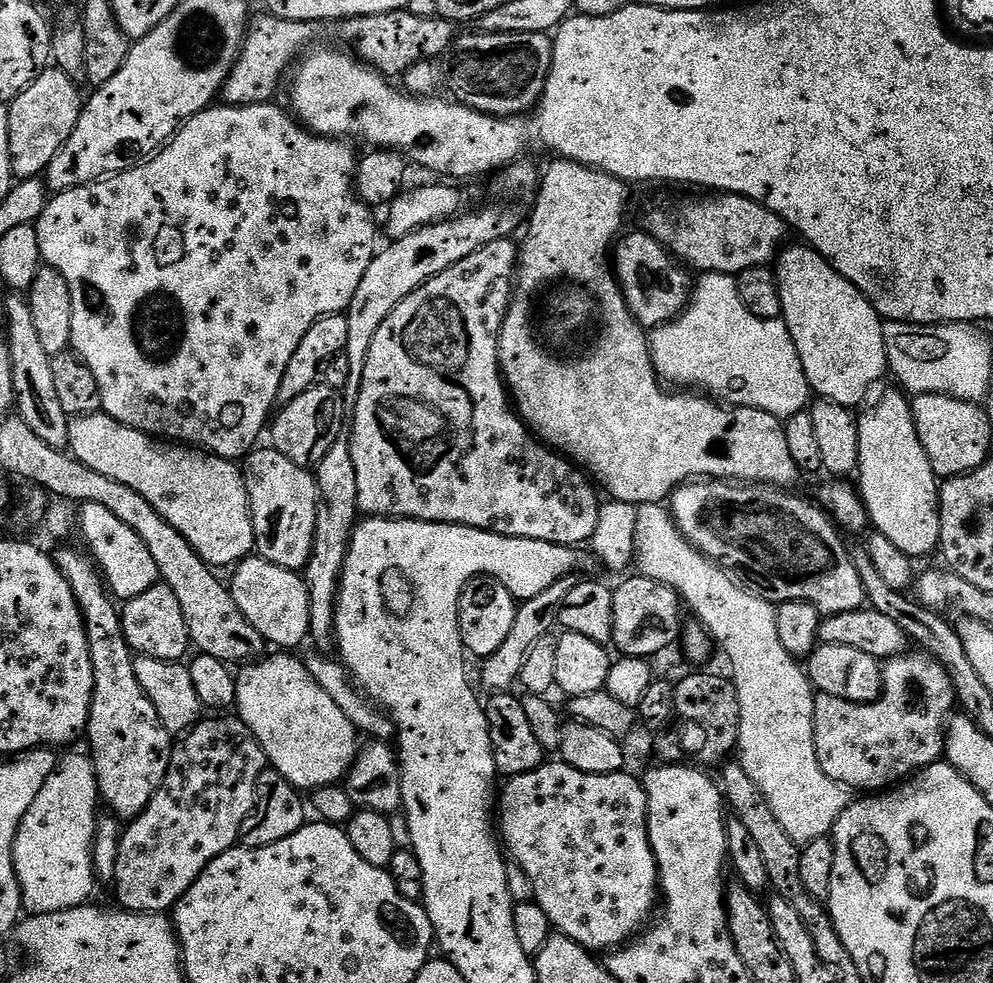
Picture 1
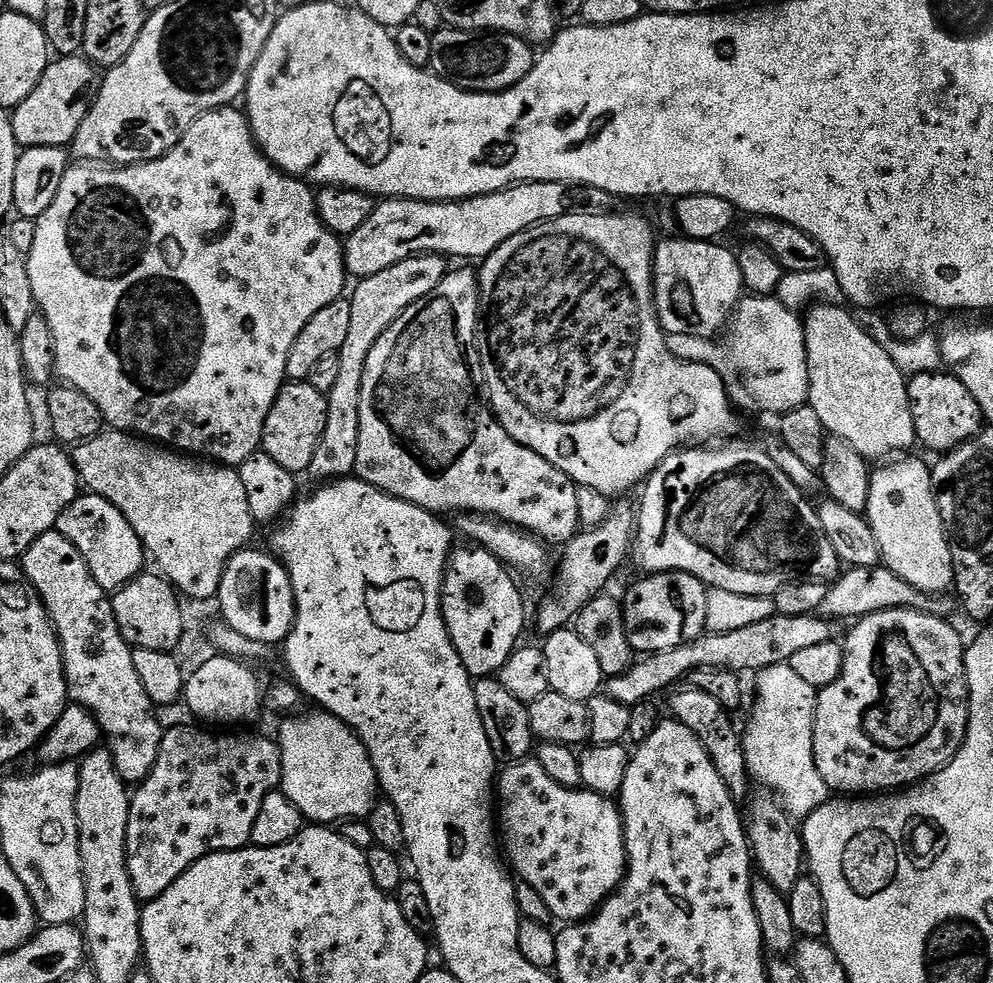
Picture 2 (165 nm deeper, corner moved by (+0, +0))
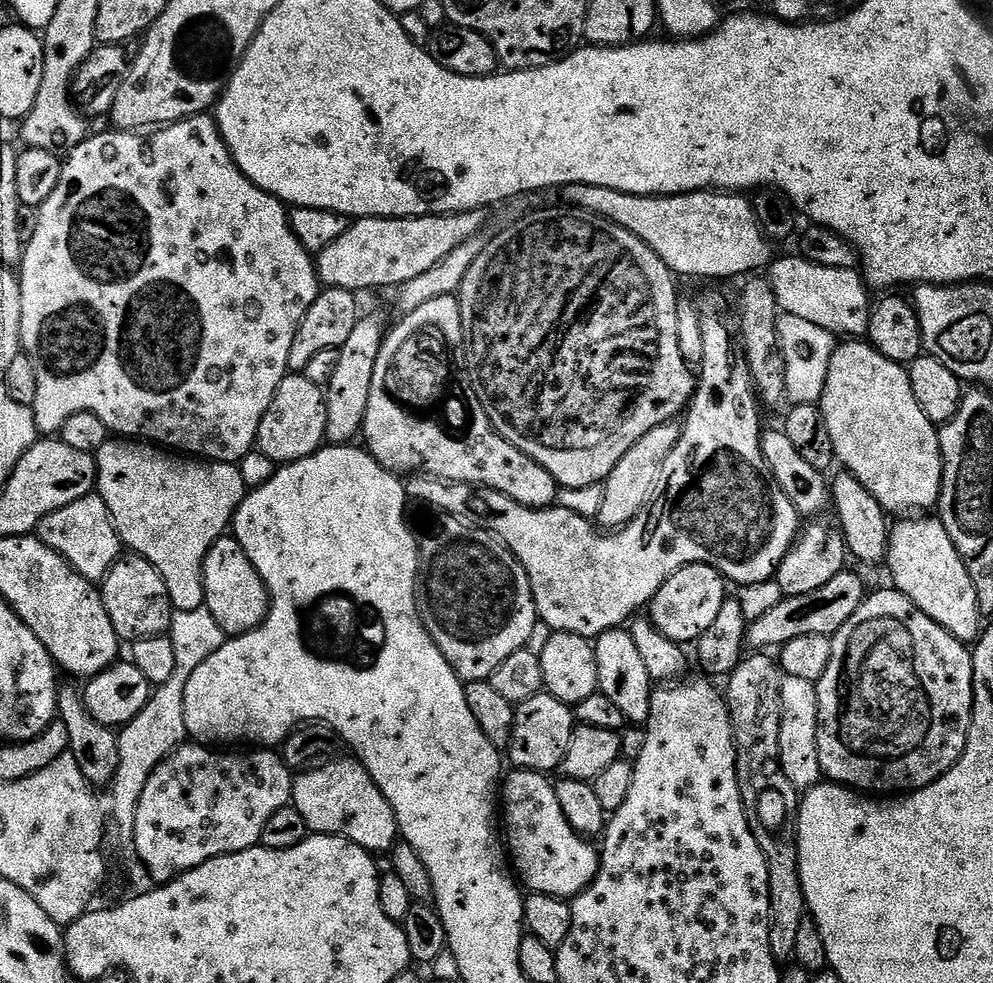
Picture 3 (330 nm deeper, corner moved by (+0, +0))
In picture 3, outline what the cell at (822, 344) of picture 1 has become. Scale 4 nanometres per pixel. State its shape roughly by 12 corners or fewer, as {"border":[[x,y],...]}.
{"border":[[837,343],[819,402],[839,467],[889,514],[944,463],[908,369]]}

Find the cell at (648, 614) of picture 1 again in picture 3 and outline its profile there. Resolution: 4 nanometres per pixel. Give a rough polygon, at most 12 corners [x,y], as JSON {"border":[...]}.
{"border":[[687,564],[650,605],[654,626],[691,645],[726,599],[714,566]]}

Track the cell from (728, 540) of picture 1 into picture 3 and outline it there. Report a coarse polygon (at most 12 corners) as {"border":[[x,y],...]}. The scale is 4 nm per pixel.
{"border":[[716,297],[651,503],[596,537],[427,474],[409,501],[485,528],[552,632],[627,625],[687,564],[771,580],[802,531]]}

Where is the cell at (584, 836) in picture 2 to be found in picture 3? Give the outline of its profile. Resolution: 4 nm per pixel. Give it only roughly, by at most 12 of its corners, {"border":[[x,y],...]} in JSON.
{"border":[[545,773],[502,780],[502,836],[529,893],[571,901],[596,880]]}

